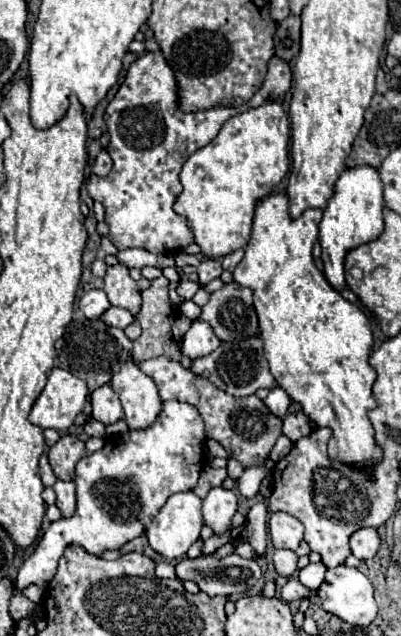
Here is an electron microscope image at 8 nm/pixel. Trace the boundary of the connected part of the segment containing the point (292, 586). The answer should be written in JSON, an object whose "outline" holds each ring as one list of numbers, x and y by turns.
{"outline":[[296,577,288,579,288,583,282,587,282,599,284,601,296,601,296,599,304,599,304,597,310,597,314,591,304,587]]}

